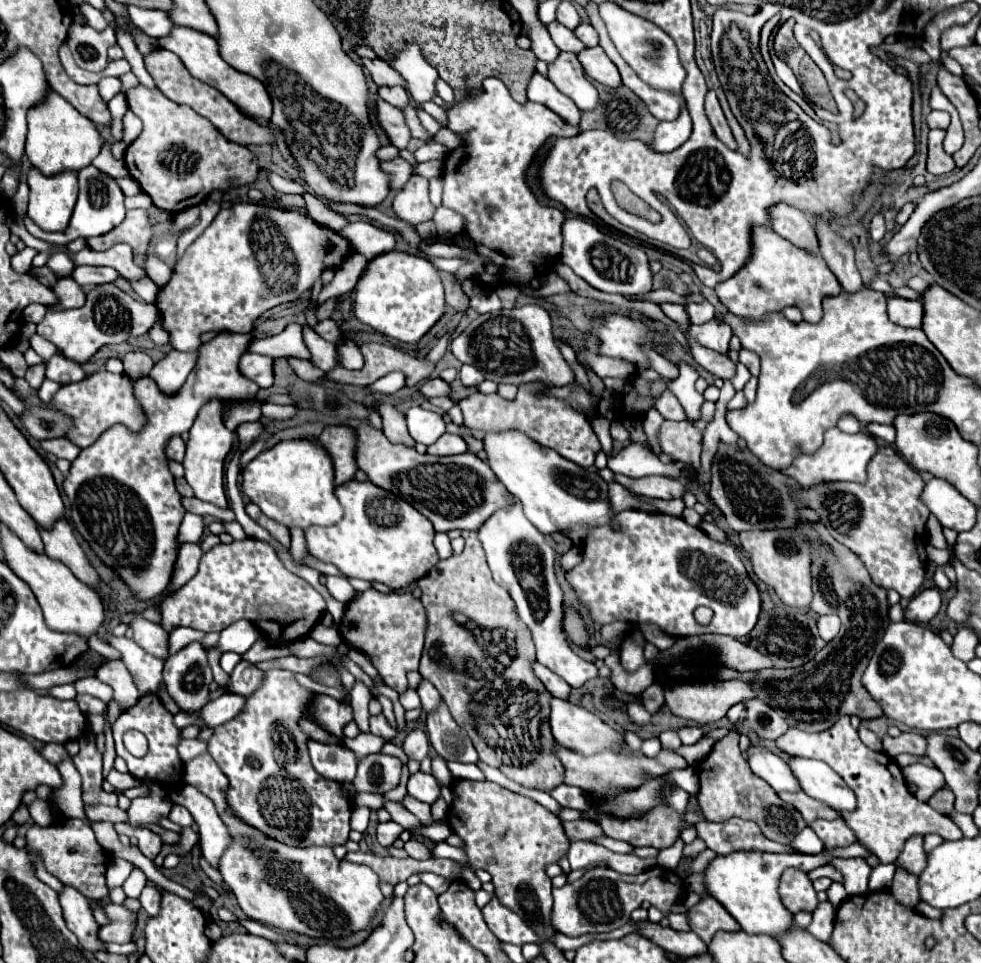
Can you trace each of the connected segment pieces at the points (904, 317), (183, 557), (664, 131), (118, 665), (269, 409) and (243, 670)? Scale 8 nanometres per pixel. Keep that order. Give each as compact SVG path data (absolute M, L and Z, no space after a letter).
M890 297L888 299L888 319L900 327L920 327L922 325L922 305L918 299L902 299Z
M188 543L180 545L180 553L178 553L178 561L174 565L174 573L172 573L172 579L168 585L168 593L164 593L162 597L176 593L176 589L186 585L188 579L194 577L200 557L202 557L202 549L198 545L188 545Z
M684 109L676 121L662 121L656 127L650 147L658 153L668 153L678 149L692 133L692 119Z
M110 661L104 665L104 669L100 669L96 673L96 677L100 681L104 681L106 685L112 687L114 691L114 701L118 703L120 711L128 711L130 705L134 705L134 701L140 697L134 681L132 681L132 675L128 673L126 665L122 661Z
M262 403L262 415L270 421L288 421L296 417L296 407L294 405L276 405L276 403Z
M240 661L234 671L230 673L230 681L228 681L228 689L217 689L210 692L210 700L218 698L222 693L236 693L236 695L252 695L254 689L262 683L262 671L256 669L252 663L248 661Z

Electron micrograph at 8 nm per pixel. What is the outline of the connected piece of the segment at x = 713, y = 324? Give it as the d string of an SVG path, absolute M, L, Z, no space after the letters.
M710 319L702 325L692 325L690 335L694 339L698 339L704 347L710 347L720 353L728 353L728 343L734 333L728 323L724 323L720 319Z

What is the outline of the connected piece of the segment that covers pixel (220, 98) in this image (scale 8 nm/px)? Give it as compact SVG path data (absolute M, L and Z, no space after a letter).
M158 49L150 55L144 57L144 63L146 63L146 69L148 73L154 77L154 83L156 87L166 93L168 99L176 101L176 103L184 103L184 105L190 105L196 113L200 113L202 117L206 117L226 139L238 143L238 145L262 145L262 143L268 143L272 145L274 143L274 135L270 129L258 125L256 121L252 121L250 117L246 115L240 115L240 109L236 109L236 105L232 105L220 91L216 91L214 87L206 85L206 83L200 83L196 77L190 77L188 69L184 67L184 63L170 51L166 49Z

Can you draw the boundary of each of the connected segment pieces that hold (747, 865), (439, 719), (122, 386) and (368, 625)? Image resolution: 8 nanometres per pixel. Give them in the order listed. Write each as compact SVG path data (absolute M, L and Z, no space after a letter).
M854 843L844 849L830 849L818 855L802 855L802 853L764 853L764 851L734 851L730 855L716 855L704 869L704 887L710 897L714 897L724 909L740 923L746 933L766 933L780 935L788 927L794 925L792 913L780 903L778 883L780 875L786 867L796 867L800 871L812 871L816 867L828 865L832 859L850 859L850 857L866 857L868 851Z
M444 703L438 707L436 713L428 715L426 729L428 729L430 745L442 759L460 761L460 763L478 761L476 749L474 749L466 729L456 725L456 721L450 717L448 707Z
M96 371L80 383L62 385L50 403L44 403L44 401L40 403L38 397L28 397L26 405L28 407L52 407L52 409L64 413L66 417L70 417L72 423L70 423L68 431L64 433L64 439L78 445L80 449L86 449L88 445L92 445L106 429L110 429L116 423L126 425L134 433L138 433L138 429L142 429L146 425L146 413L144 413L142 405L136 401L134 389L132 389L132 379L126 373L116 375L116 373L108 373L108 371Z
M368 589L346 605L338 631L352 649L362 651L372 659L372 665L380 671L388 687L396 693L404 693L408 689L406 675L410 671L418 671L426 631L426 613L420 599L414 599L410 591L384 595L376 589Z

